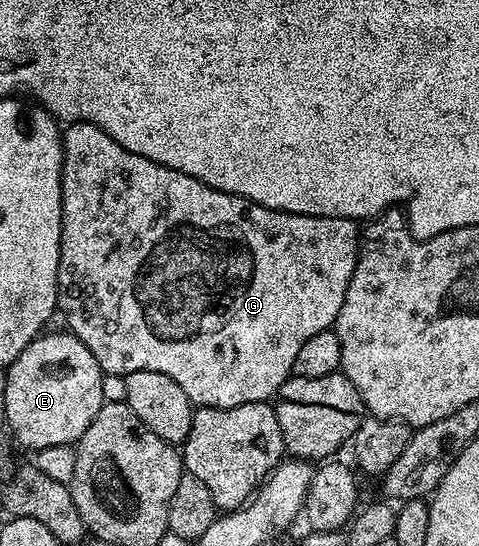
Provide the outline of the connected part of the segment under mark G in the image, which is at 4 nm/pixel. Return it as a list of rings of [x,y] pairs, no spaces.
[[[72,122],[66,129],[67,131],[64,129],[61,134],[63,139],[63,167],[61,168],[63,219],[61,220],[58,305],[58,309],[61,311],[61,318],[63,314],[64,320],[67,321],[66,329],[70,333],[77,335],[85,344],[85,348],[89,348],[89,352],[93,352],[93,356],[97,360],[97,364],[103,369],[104,375],[126,376],[133,372],[141,372],[142,370],[161,372],[165,376],[169,376],[169,380],[181,384],[181,392],[185,392],[185,396],[189,396],[189,400],[196,407],[216,406],[217,408],[233,408],[234,406],[249,404],[250,402],[267,402],[268,400],[274,399],[279,393],[281,384],[292,377],[291,369],[293,368],[293,360],[297,360],[297,352],[301,352],[301,346],[305,344],[305,340],[309,340],[309,336],[317,336],[317,332],[330,330],[335,325],[335,321],[341,312],[341,306],[345,300],[345,292],[349,288],[349,282],[359,259],[359,251],[361,249],[361,237],[359,238],[360,223],[350,218],[322,218],[321,216],[290,214],[289,212],[281,212],[273,208],[265,208],[248,198],[242,198],[236,194],[230,194],[224,190],[213,188],[209,184],[202,182],[200,178],[194,178],[185,172],[177,172],[173,168],[165,168],[145,156],[137,156],[137,152],[129,152],[125,148],[121,148],[121,144],[117,144],[117,140],[113,140],[104,130],[88,122]]]

